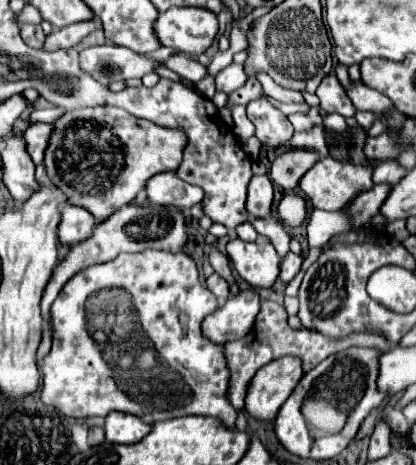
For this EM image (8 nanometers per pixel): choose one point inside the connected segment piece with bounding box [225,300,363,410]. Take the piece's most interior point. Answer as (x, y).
(271, 338)

